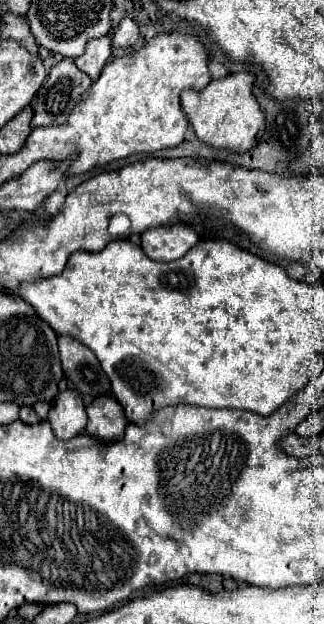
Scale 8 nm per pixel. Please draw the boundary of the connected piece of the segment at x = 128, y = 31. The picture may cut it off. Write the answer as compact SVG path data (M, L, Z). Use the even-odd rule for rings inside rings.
M123 16L119 22L115 34L113 34L113 46L115 48L129 48L137 42L139 38L139 26L131 16Z

